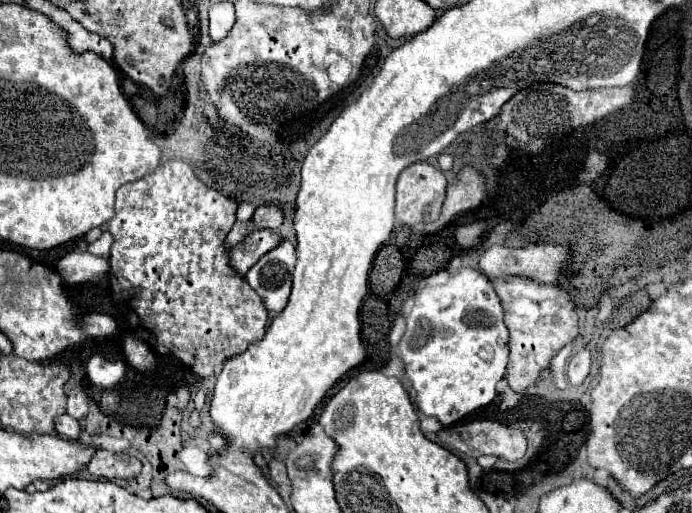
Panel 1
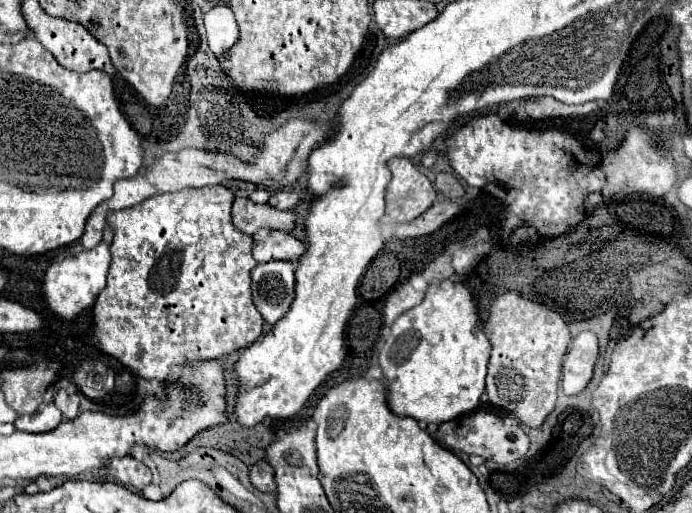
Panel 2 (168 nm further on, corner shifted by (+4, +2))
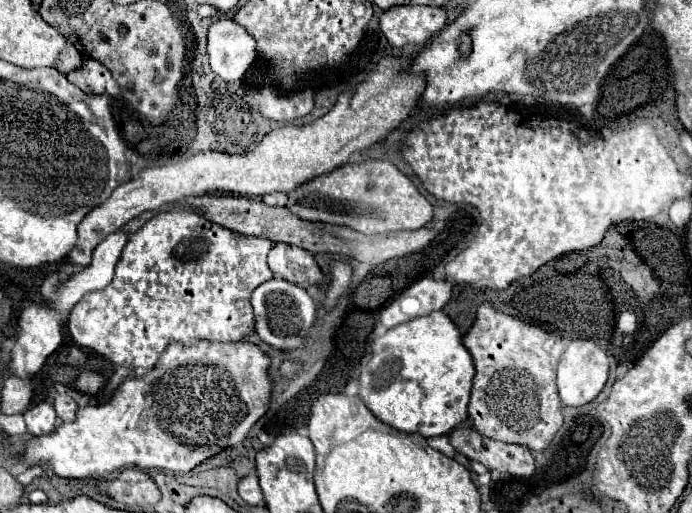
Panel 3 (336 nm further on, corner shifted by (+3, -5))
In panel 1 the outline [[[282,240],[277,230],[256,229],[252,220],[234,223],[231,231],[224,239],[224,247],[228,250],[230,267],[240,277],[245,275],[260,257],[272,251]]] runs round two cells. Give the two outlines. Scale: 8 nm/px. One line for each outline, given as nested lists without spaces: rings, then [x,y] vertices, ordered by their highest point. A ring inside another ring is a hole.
[[[252,220],[247,222],[236,222],[234,223],[231,231],[229,231],[227,237],[224,239],[224,247],[228,250],[231,247],[235,247],[237,243],[242,241],[248,233],[254,231],[255,225]]]
[[[255,228],[235,247],[228,249],[230,267],[240,277],[245,278],[247,271],[259,261],[260,257],[268,251],[272,251],[281,240],[282,235],[277,230]]]

